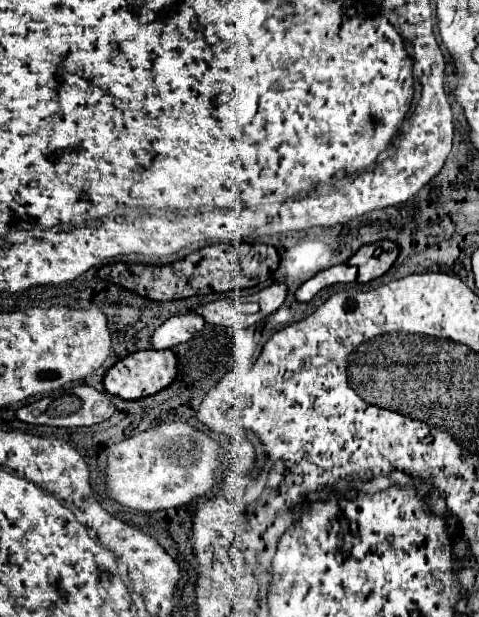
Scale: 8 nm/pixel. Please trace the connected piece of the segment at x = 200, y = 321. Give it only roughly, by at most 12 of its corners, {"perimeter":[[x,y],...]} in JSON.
{"perimeter":[[194,312],[172,316],[156,328],[152,348],[174,348],[206,324]]}

